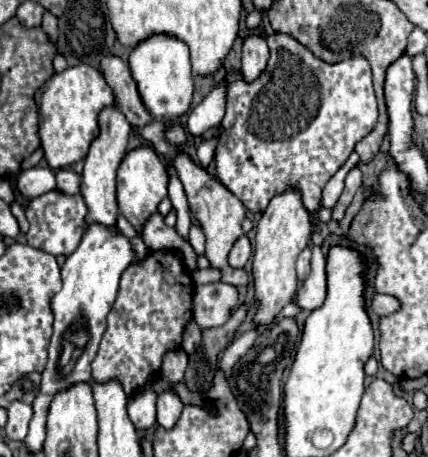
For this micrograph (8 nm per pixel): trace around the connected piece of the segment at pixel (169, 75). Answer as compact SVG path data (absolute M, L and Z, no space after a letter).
M160 33L150 35L140 41L130 53L130 69L138 83L138 91L144 99L148 111L162 121L176 121L182 113L190 109L192 101L192 69L190 69L190 53L188 45L172 35Z

